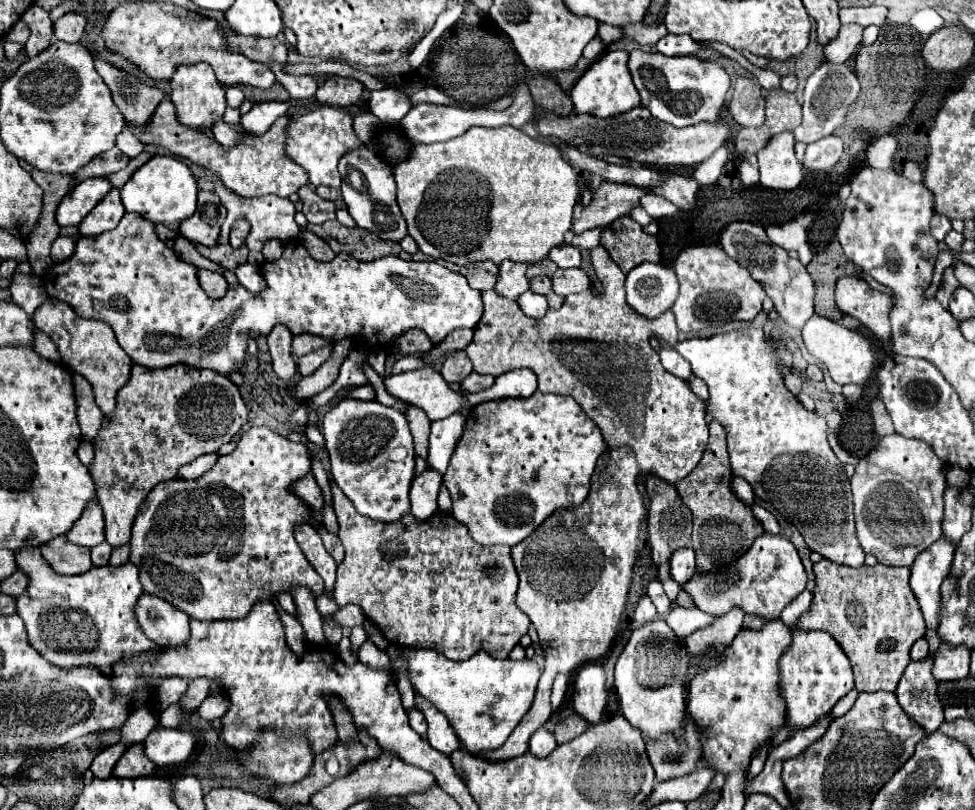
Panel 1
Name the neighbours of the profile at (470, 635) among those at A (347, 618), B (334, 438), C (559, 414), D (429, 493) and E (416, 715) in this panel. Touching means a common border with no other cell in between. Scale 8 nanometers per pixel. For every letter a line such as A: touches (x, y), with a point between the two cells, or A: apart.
A: touches (357, 606)
B: touches (361, 513)
C: touches (474, 539)
D: touches (423, 519)
E: apart

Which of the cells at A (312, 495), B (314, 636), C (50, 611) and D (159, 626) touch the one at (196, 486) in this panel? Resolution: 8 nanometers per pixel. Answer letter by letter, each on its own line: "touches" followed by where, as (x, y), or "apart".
A: touches (299, 495)
B: touches (304, 587)
C: touches (138, 575)
D: touches (170, 603)

